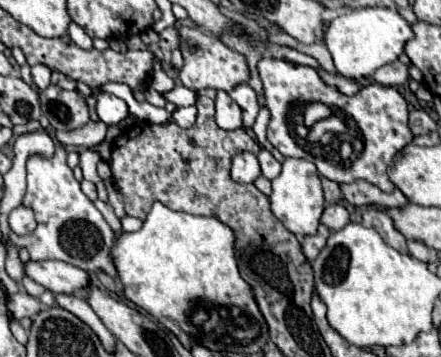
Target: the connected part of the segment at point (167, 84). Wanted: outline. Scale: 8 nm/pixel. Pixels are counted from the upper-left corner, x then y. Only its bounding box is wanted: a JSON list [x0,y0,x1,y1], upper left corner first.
[148,69,174,91]

